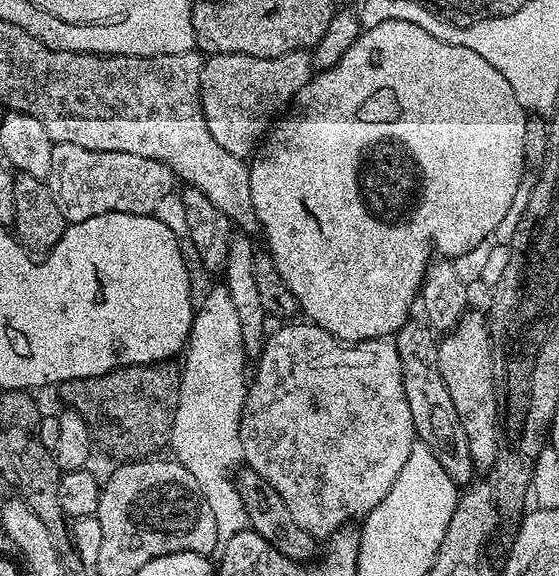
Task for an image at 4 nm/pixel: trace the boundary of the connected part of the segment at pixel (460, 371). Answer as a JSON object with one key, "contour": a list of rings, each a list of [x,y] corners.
{"contour":[[[474,310],[466,311],[457,326],[439,339],[438,365],[440,378],[444,378],[448,394],[452,394],[460,426],[464,426],[464,435],[468,437],[468,454],[472,454],[475,469],[489,473],[500,455],[500,405],[498,389],[494,387],[490,326],[483,313],[481,316]]]}

